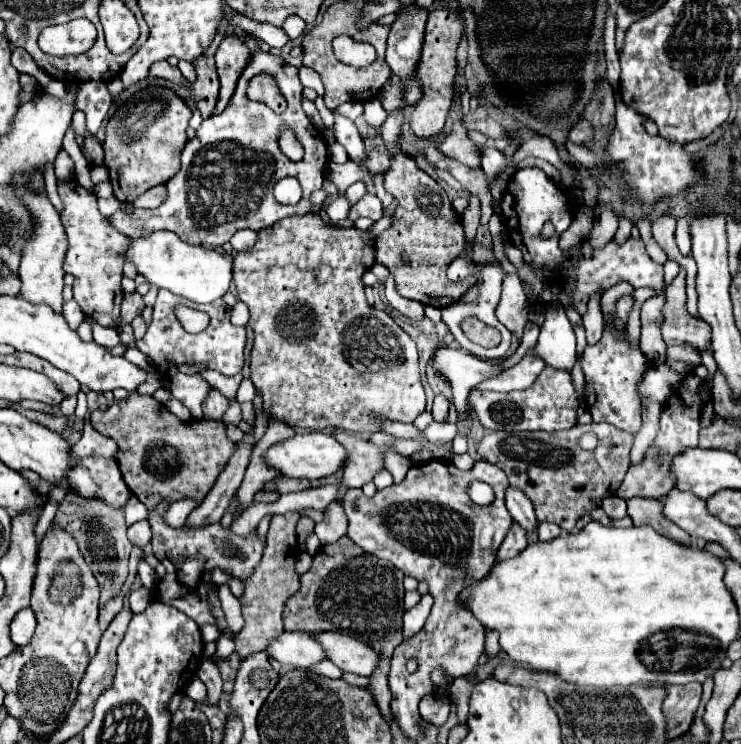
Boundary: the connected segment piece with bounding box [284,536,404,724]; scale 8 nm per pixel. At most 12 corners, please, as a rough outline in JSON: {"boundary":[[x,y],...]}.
{"boundary":[[348,536],[286,600],[284,630],[338,630],[380,656],[368,678],[392,722],[404,574]]}

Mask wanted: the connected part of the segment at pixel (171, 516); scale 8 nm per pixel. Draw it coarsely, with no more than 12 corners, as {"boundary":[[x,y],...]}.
{"boundary":[[194,500],[170,504],[164,512],[166,524],[180,528],[184,518],[196,508]]}

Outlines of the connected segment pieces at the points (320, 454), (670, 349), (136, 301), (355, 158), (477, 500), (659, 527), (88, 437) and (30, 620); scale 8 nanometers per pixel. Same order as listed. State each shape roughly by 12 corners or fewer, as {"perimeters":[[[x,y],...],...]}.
{"perimeters":[[[324,432],[294,434],[264,460],[284,476],[330,476],[346,450]],[[668,344],[666,360],[702,364],[692,344]],[[128,294],[122,304],[120,328],[144,310],[142,296]],[[336,116],[336,140],[350,160],[364,166],[368,154],[354,122]],[[480,480],[468,486],[470,500],[480,506],[494,500],[494,492]],[[628,500],[636,526],[648,524],[658,534],[690,546],[690,536],[660,514],[660,500]],[[85,421],[70,456],[94,454],[116,460],[118,444]],[[30,608],[20,610],[10,626],[16,646],[32,642],[36,618]]]}

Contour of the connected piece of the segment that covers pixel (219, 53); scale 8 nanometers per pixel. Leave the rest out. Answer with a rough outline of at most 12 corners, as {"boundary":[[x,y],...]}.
{"boundary":[[228,34],[216,50],[220,98],[228,106],[250,50],[240,36]]}

